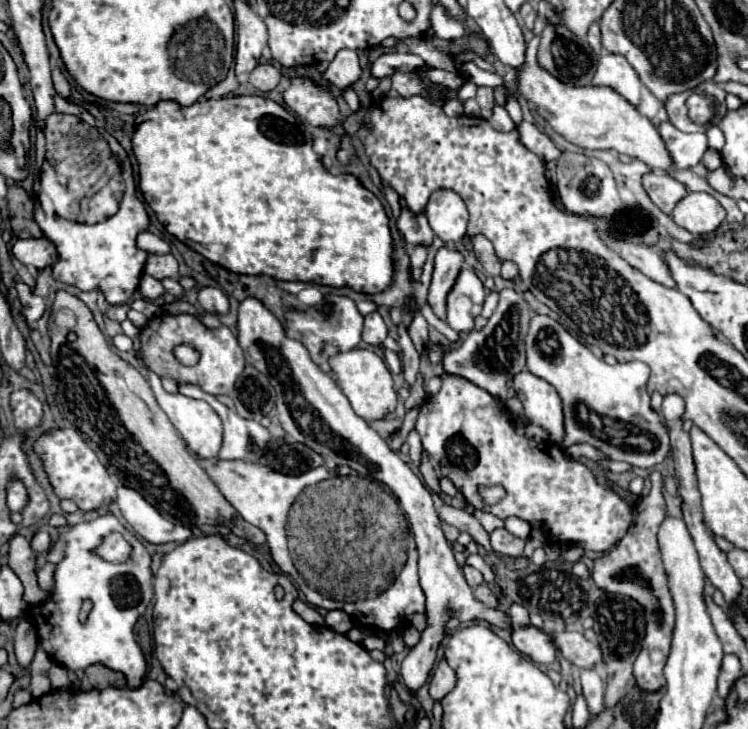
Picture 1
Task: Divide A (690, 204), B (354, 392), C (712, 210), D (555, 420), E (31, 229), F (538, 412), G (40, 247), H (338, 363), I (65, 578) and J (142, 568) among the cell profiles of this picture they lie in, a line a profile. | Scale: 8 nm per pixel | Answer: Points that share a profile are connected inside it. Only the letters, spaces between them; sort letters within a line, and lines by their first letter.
A C
B H
D F
E
G
I J

